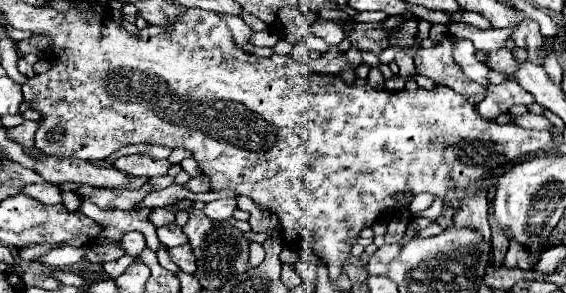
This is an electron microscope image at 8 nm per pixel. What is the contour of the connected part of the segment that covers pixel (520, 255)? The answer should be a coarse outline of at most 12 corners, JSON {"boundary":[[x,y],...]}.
{"boundary":[[509,242],[503,264],[507,268],[529,270],[537,260]]}

